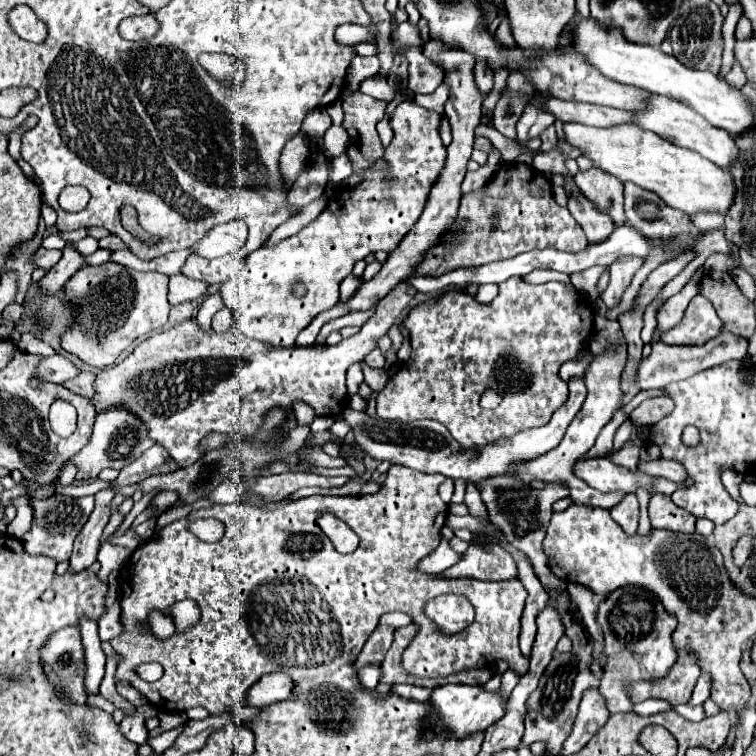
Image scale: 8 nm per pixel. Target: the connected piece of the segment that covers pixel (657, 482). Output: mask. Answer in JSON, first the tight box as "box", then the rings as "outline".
{"box":[652,477,693,496],"outline":[[[654,477],[652,481],[652,485],[653,485],[652,493],[660,492],[660,493],[671,496],[671,494],[675,492],[677,488],[684,488],[685,486],[692,486],[693,480],[689,478],[685,480],[683,483],[674,483],[663,477]]]}

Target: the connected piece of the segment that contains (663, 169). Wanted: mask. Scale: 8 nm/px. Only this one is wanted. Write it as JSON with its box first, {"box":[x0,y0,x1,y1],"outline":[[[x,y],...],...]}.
{"box":[565,122,733,214],"outline":[[[565,122],[565,140],[569,146],[581,150],[581,156],[589,158],[595,168],[619,178],[621,182],[631,180],[633,184],[655,192],[665,204],[685,214],[693,212],[721,212],[725,214],[731,206],[733,180],[731,174],[707,158],[669,144],[661,136],[649,130],[641,130],[635,124],[617,124],[609,128],[595,128],[579,122]]]}

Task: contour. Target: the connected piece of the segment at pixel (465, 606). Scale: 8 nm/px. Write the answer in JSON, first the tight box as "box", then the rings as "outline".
{"box":[425,594,475,634],"outline":[[[443,594],[425,604],[425,616],[437,624],[439,632],[455,634],[473,622],[475,612],[465,596]]]}

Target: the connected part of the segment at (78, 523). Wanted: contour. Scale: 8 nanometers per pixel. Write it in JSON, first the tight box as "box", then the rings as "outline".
{"box":[23,496,93,562],"outline":[[[53,496],[51,500],[31,500],[31,506],[35,510],[35,522],[29,534],[23,536],[23,546],[27,552],[33,554],[47,554],[53,556],[57,562],[69,560],[73,540],[89,520],[89,514],[93,512],[93,496],[85,498],[71,498],[71,496]]]}

